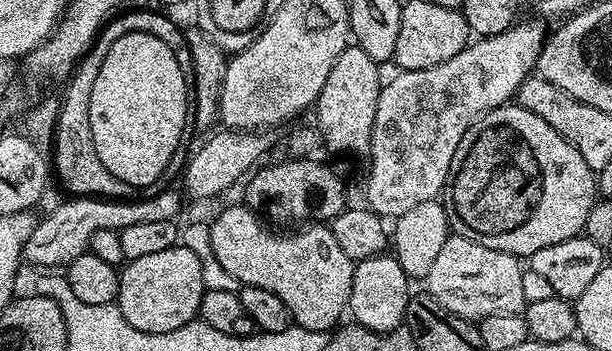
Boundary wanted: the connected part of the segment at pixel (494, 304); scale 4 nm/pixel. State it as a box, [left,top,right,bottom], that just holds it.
[425,233,527,323]

